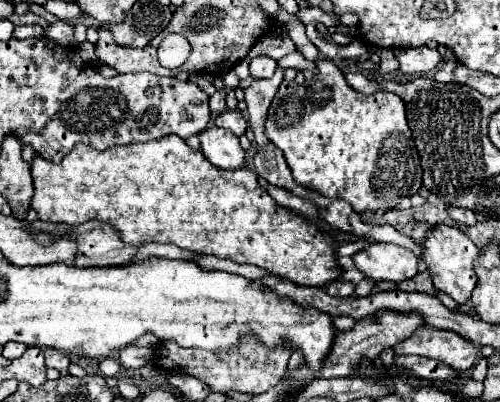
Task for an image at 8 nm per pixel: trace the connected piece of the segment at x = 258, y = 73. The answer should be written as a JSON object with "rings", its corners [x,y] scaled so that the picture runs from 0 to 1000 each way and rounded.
{"rings":[[[530,137],[502,147],[502,162],[498,162],[506,197],[534,197],[534,192],[542,192],[550,182],[550,167],[554,167],[554,157],[542,142],[530,142]]]}

